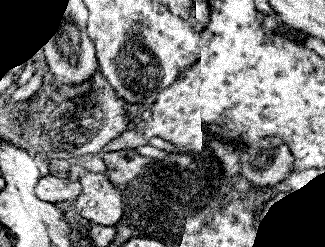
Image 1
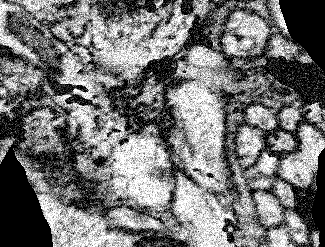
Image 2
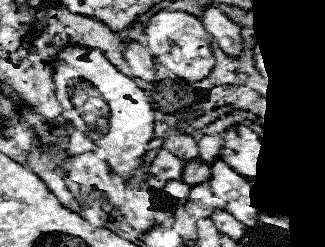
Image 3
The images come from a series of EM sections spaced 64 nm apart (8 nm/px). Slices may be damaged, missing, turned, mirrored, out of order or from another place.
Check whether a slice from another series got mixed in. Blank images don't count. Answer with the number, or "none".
1

